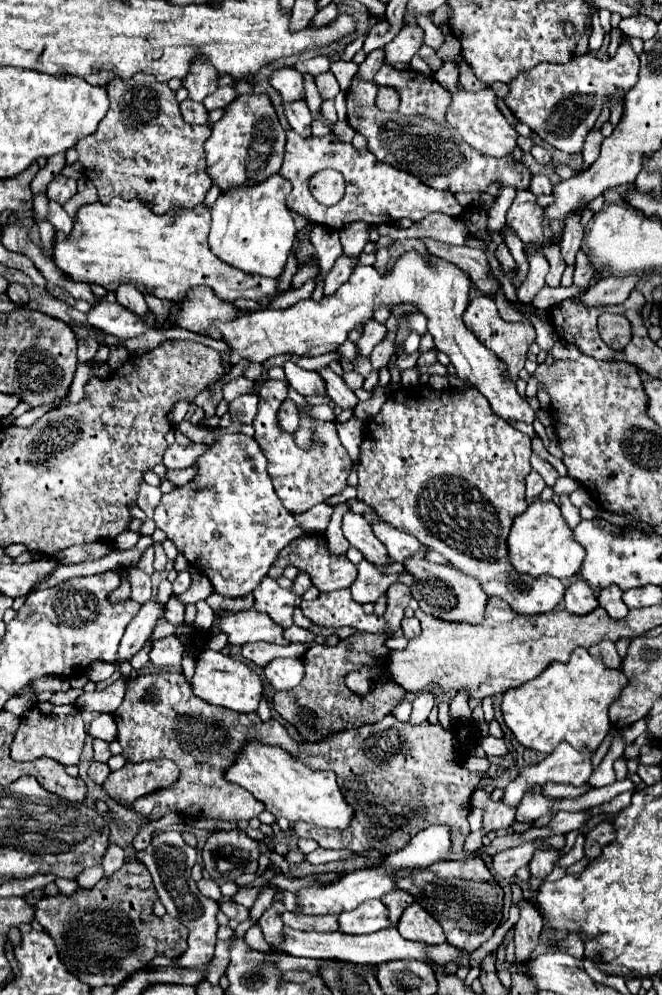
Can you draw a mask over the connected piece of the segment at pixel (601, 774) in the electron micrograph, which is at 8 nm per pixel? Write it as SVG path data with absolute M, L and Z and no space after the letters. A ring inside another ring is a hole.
M604 758L602 764L598 766L598 770L592 772L588 784L594 786L594 788L600 788L600 786L608 786L608 784L616 782L616 776L614 776L614 768L612 768L612 764L614 764L614 760Z

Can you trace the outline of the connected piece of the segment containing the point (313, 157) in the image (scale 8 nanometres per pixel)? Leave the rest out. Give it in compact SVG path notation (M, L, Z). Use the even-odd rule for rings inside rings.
M286 130L286 138L288 138L288 142L286 142L286 154L284 154L284 164L280 168L280 174L292 182L292 194L288 196L288 208L316 224L340 230L342 226L346 226L354 220L362 220L362 222L368 222L370 226L378 226L384 222L394 224L400 218L410 218L412 222L420 222L430 212L444 212L454 218L462 216L462 212L464 212L464 208L456 202L452 192L434 190L434 188L422 184L416 176L396 170L390 164L378 162L372 156L372 152L368 152L368 150L360 152L352 144L340 142L334 134L328 134L322 138L312 136L310 140L302 140L294 130ZM326 168L334 168L334 170L342 172L344 182L346 182L346 194L334 208L324 208L322 204L318 204L312 198L312 192L306 184L312 174L326 170Z

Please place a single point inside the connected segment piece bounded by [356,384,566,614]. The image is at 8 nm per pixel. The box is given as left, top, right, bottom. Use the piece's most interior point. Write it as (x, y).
(440, 465)

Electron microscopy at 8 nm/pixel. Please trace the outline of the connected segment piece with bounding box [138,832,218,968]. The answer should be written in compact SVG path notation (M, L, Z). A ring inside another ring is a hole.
M162 832L152 838L152 842L146 850L138 852L138 860L142 860L146 864L146 868L150 870L156 892L158 892L166 912L170 916L178 918L190 930L188 950L178 958L176 966L182 966L182 968L206 966L214 956L216 930L218 930L218 922L216 922L218 904L210 898L204 898L200 894L200 890L196 888L196 882L192 880L192 866L198 860L198 850L192 848L190 844L186 844L186 840L182 838L180 832Z

